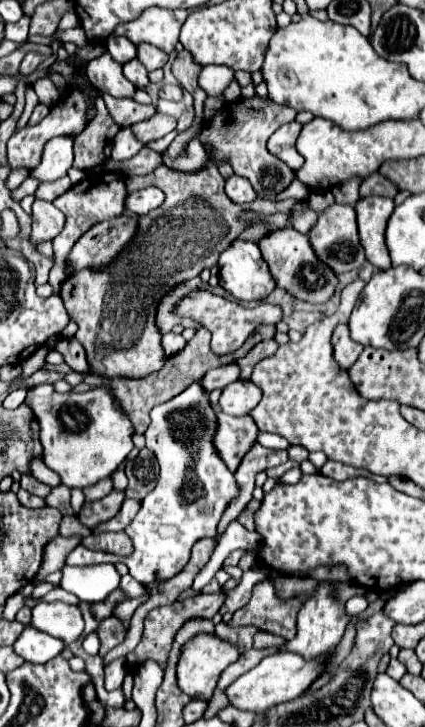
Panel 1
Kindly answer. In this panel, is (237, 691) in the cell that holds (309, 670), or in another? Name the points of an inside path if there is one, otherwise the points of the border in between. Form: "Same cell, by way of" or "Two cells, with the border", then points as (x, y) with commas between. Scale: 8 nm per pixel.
Same cell, by way of (258, 689), (245, 694)

